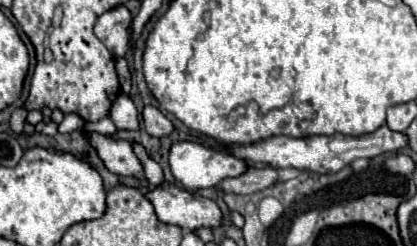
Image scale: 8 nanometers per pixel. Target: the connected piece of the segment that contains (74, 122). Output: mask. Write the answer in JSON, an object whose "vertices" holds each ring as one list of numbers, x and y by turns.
{"vertices":[[72,113,72,115,66,115,64,121,58,125,58,133,70,133,70,131,76,131,80,127,84,127,84,121]]}

